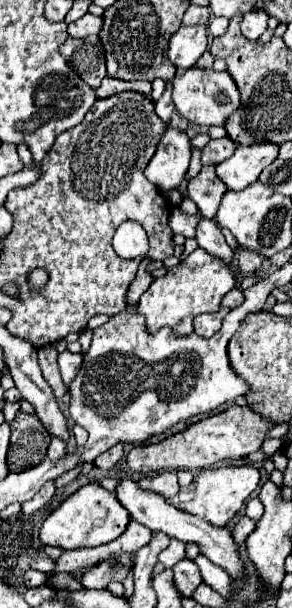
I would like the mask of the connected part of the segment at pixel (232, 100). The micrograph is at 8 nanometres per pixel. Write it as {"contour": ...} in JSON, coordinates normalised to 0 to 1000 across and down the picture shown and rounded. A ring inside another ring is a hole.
{"contour":[[[671,112],[610,118],[589,128],[589,164],[603,181],[664,204],[699,207],[767,207],[774,191],[822,174],[815,145],[781,118],[740,118],[726,112]]]}

